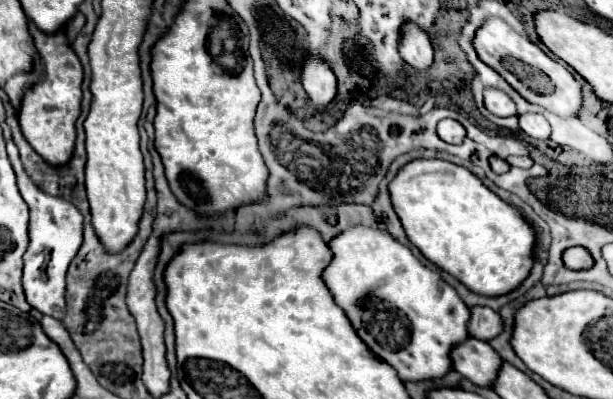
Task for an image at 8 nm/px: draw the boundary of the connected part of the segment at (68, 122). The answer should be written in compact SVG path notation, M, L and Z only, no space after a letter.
M31 26L31 34L35 38L37 52L45 66L45 74L43 74L43 80L35 84L35 88L31 88L23 98L23 106L19 110L19 124L21 124L23 136L35 148L35 152L39 152L47 160L47 164L59 166L71 160L73 148L75 148L75 138L77 138L75 122L79 118L81 98L83 98L83 92L81 92L83 66L75 56L75 52L69 48L63 32L47 36L39 32L35 26Z

